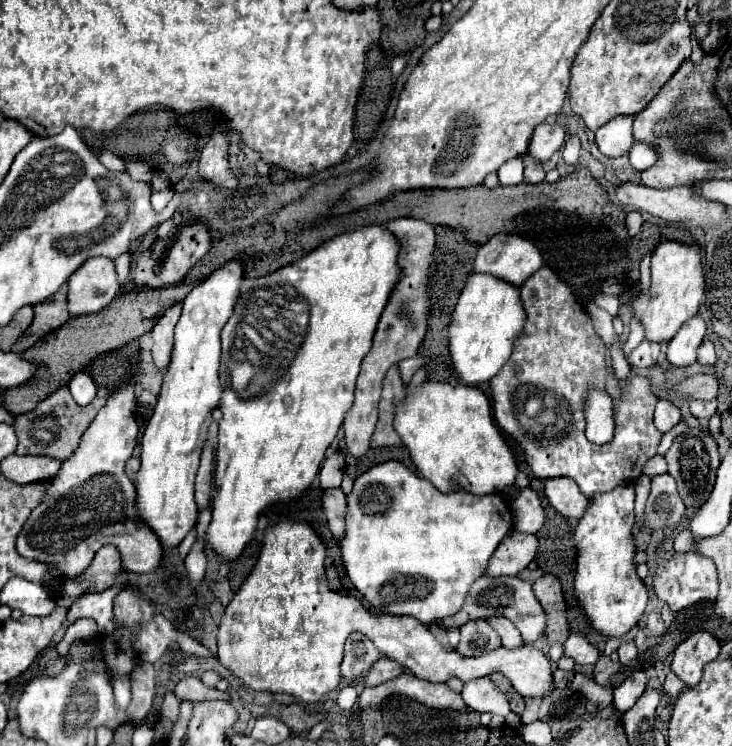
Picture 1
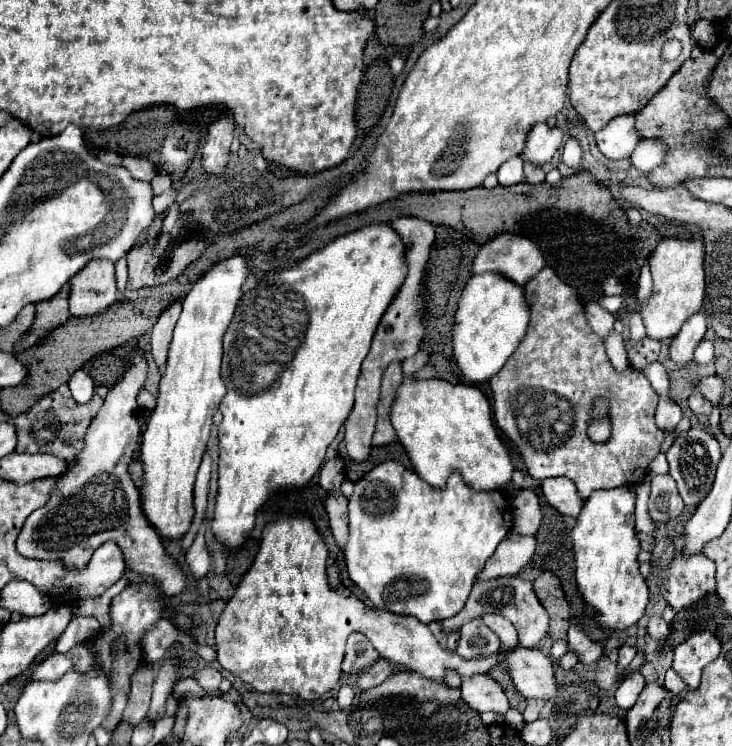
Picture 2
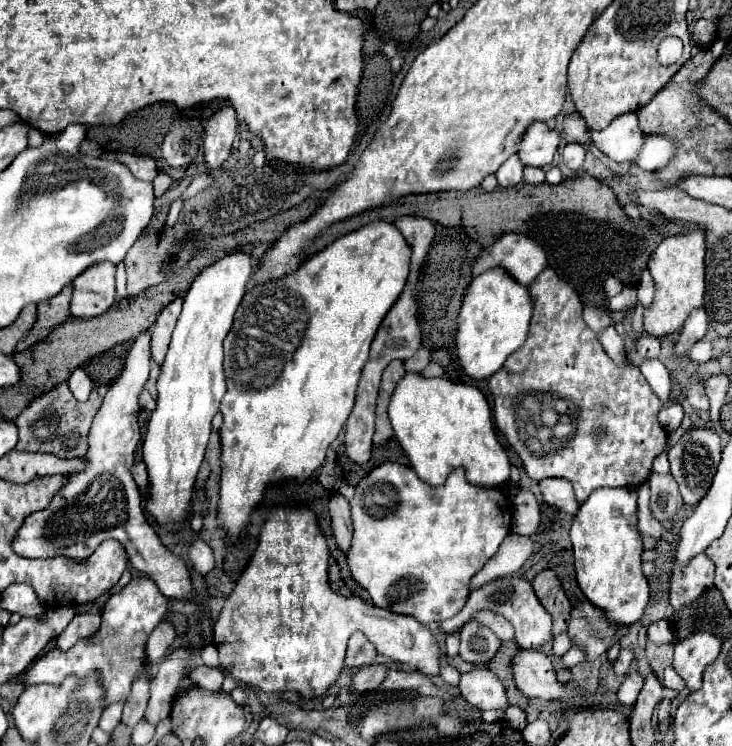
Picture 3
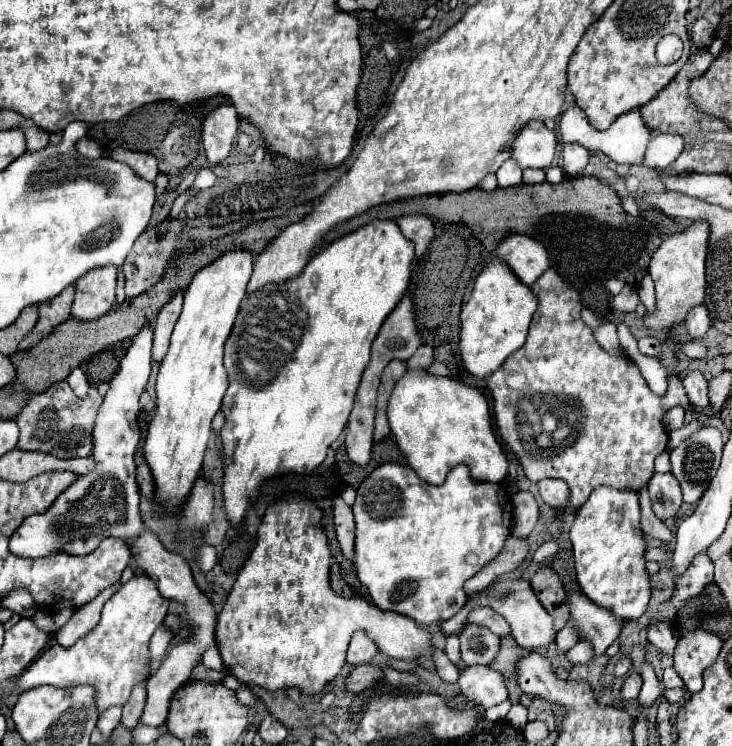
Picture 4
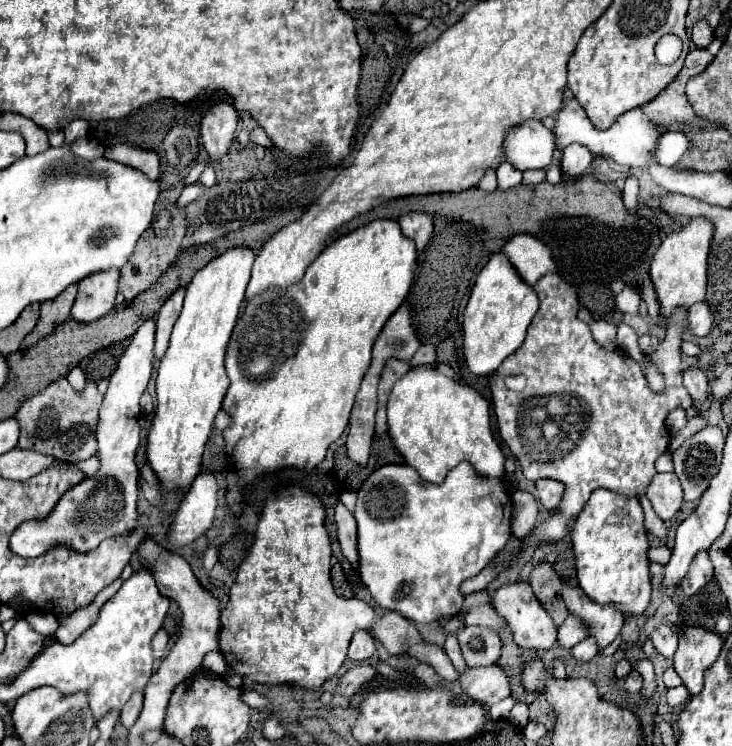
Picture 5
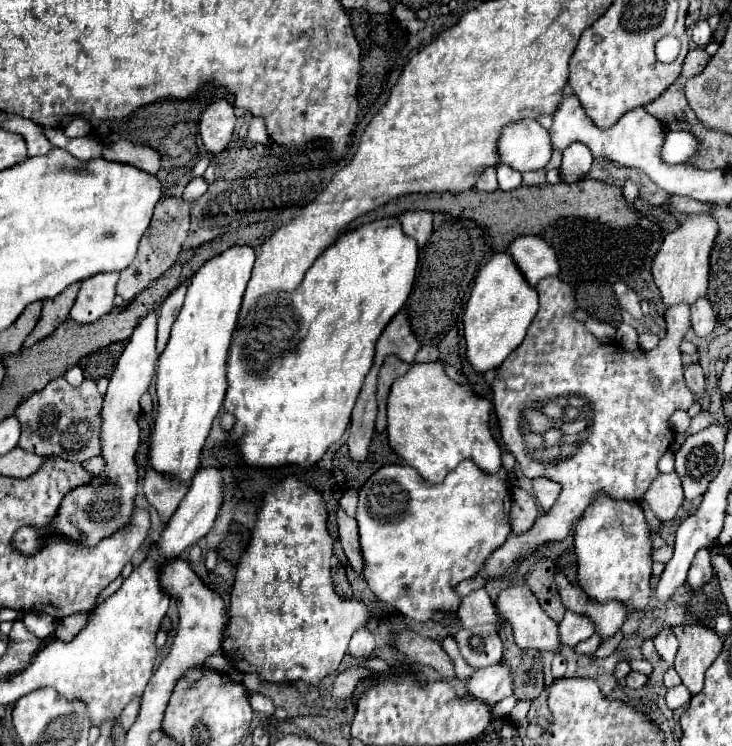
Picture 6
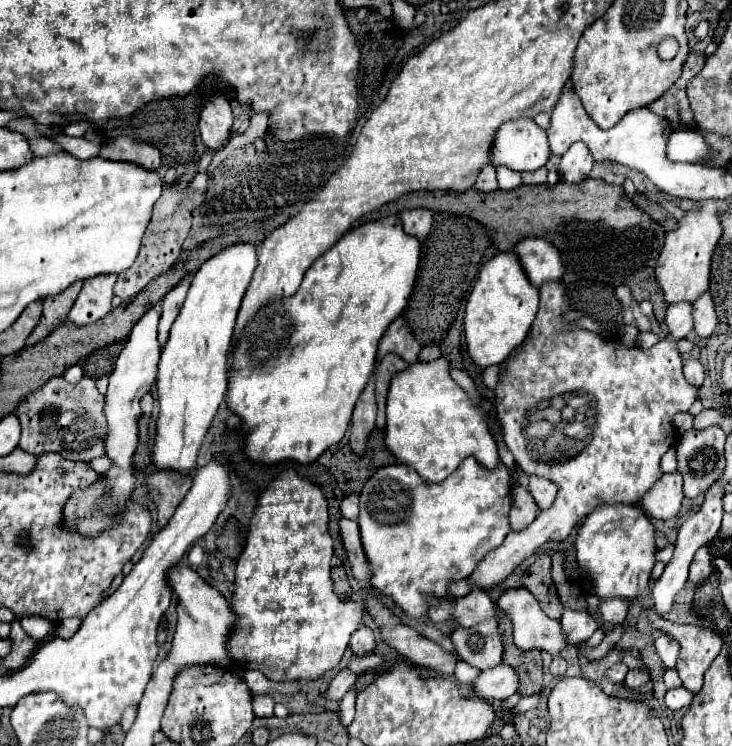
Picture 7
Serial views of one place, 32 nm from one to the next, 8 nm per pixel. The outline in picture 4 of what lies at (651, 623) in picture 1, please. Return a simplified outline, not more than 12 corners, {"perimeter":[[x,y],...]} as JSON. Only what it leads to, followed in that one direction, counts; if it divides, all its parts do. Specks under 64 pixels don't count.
{"perimeter":[[668,622],[648,628],[648,642],[672,654],[678,636]]}

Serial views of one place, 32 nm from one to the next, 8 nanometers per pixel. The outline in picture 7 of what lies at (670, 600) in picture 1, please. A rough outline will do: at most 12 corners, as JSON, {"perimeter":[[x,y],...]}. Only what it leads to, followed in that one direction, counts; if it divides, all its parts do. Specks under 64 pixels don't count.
{"perimeter":[[700,548],[690,564],[690,582],[700,586],[712,574],[712,556]]}

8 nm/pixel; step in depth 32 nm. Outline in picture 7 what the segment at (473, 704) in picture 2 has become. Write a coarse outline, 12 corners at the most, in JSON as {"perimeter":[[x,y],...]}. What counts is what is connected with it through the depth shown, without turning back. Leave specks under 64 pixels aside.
{"perimeter":[[506,664],[482,670],[472,682],[478,698],[500,702],[516,692]]}

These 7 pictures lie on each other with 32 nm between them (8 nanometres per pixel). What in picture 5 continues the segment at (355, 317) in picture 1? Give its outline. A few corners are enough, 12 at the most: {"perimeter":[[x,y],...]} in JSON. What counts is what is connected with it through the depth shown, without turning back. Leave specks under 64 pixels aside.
{"perimeter":[[374,220],[244,300],[230,514],[342,436],[416,246]]}

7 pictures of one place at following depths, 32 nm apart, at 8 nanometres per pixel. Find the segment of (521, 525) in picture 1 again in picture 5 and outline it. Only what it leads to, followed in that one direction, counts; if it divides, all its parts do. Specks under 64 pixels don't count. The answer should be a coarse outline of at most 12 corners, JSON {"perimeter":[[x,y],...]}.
{"perimeter":[[516,490],[512,534],[526,538],[538,518],[530,492]]}

